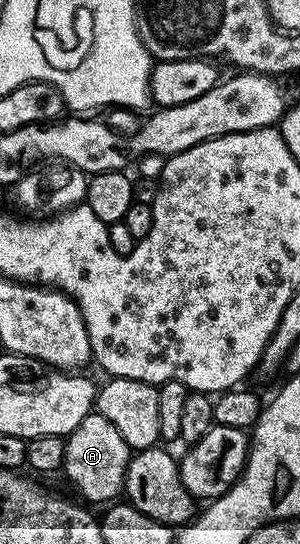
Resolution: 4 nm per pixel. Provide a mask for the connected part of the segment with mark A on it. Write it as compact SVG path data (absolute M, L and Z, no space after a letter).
M91 411L82 420L80 427L76 427L70 432L69 437L65 438L65 443L66 450L61 472L66 473L67 479L74 484L75 491L83 497L81 498L83 502L106 501L105 503L110 503L123 496L132 451L128 443L124 443L120 431L116 431L116 427L112 427L112 423L104 419L104 415Z

